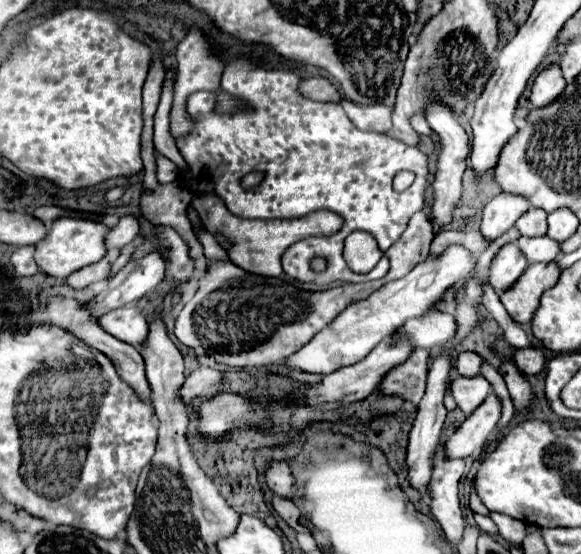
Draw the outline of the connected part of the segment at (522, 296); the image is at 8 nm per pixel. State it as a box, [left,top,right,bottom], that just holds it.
[501,262,561,324]

